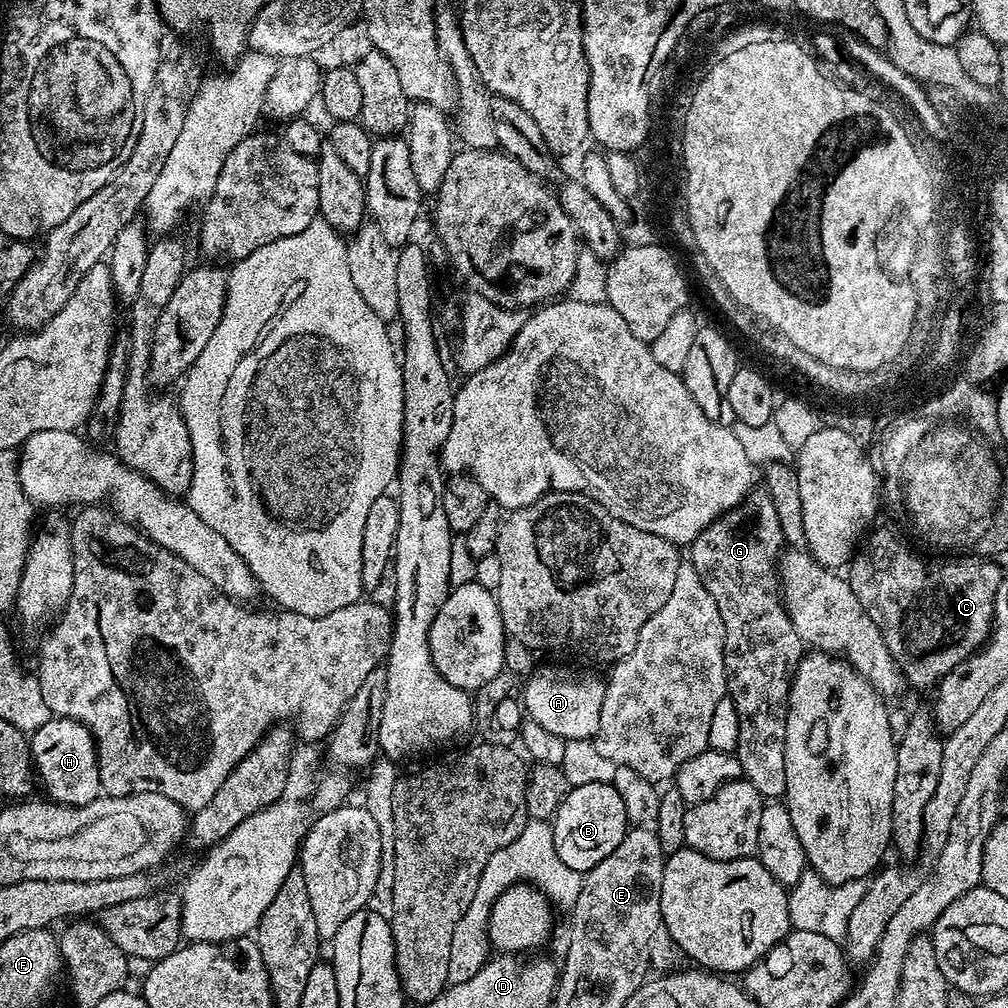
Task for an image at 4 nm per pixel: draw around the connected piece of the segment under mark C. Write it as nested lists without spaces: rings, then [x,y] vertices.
[[[888,528],[874,532],[863,541],[864,549],[862,544],[847,565],[846,579],[866,614],[881,631],[905,681],[916,688],[939,685],[945,674],[970,658],[973,652],[980,651],[991,637],[996,615],[996,595],[1000,583],[1006,578],[1005,573],[1000,573],[995,559],[977,554],[970,554],[965,560],[944,560],[941,564],[931,564],[923,560],[898,533]]]

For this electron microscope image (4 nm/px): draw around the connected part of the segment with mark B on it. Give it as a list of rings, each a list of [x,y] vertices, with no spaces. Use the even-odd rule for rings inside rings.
[[[586,782],[586,786],[569,787],[566,798],[558,806],[555,817],[551,821],[551,826],[554,834],[554,850],[558,850],[558,858],[562,858],[562,862],[566,862],[570,870],[581,874],[598,866],[598,862],[602,862],[606,854],[614,854],[618,842],[622,842],[630,827],[626,806],[622,804],[622,794],[618,794],[618,790],[611,783],[602,782]]]

